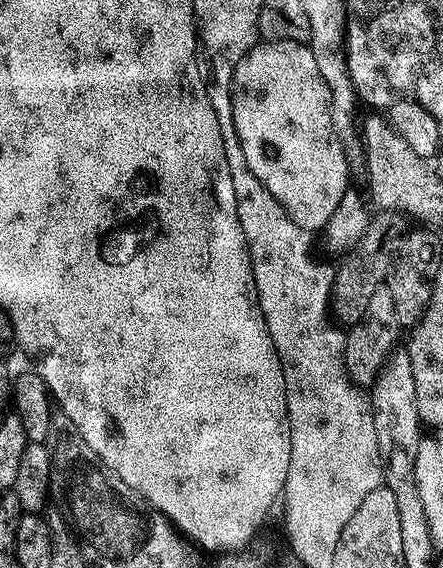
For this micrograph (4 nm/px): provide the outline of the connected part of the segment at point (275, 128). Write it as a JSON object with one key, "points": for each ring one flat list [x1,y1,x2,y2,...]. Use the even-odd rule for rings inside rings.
{"points":[[263,41,255,44,237,63,231,80,233,127,245,151,249,171,285,207,289,219,304,231,322,230,337,211,341,199,349,191,347,164,349,159,331,126,331,92,317,71,317,59,310,44,297,41]]}

